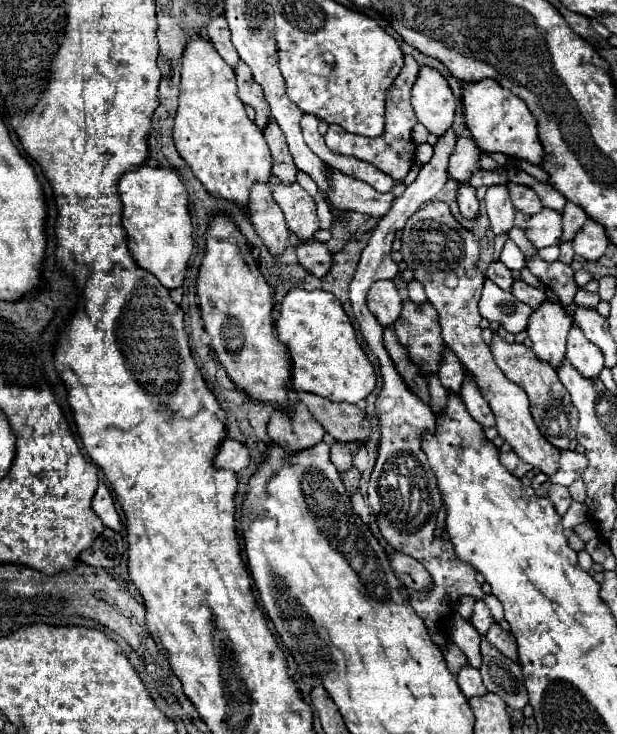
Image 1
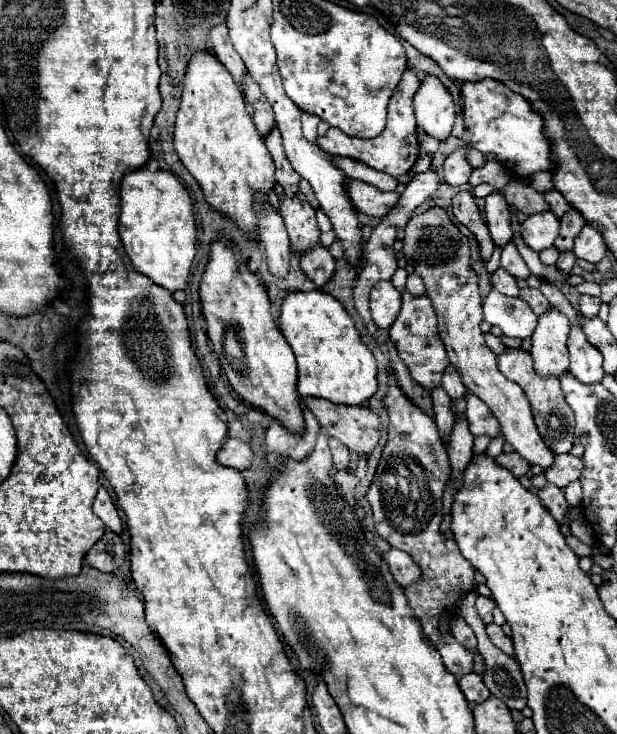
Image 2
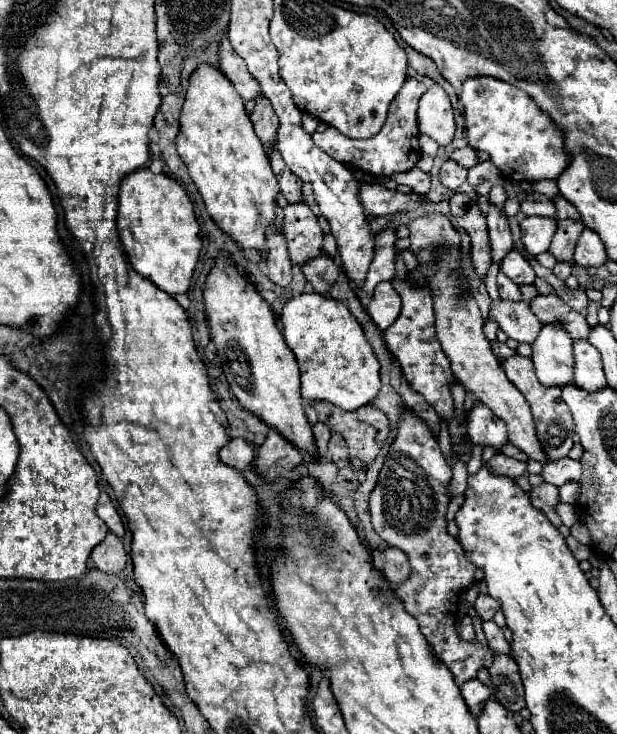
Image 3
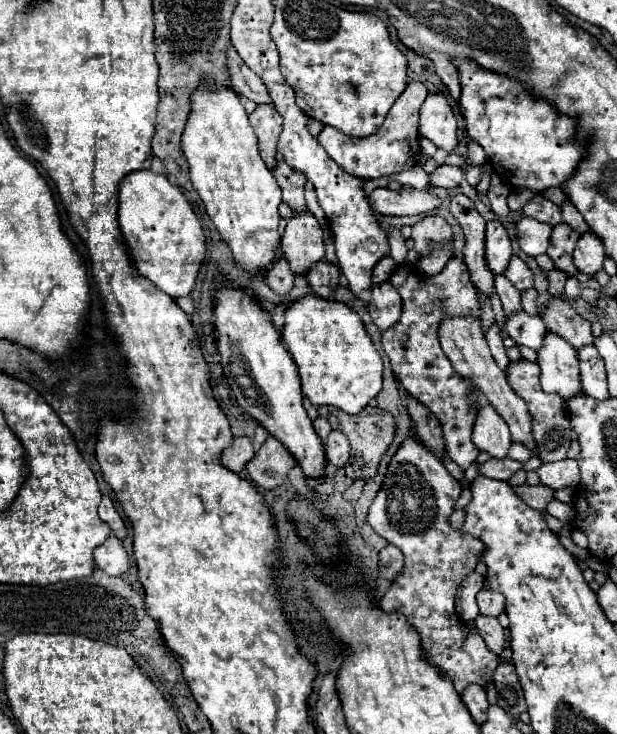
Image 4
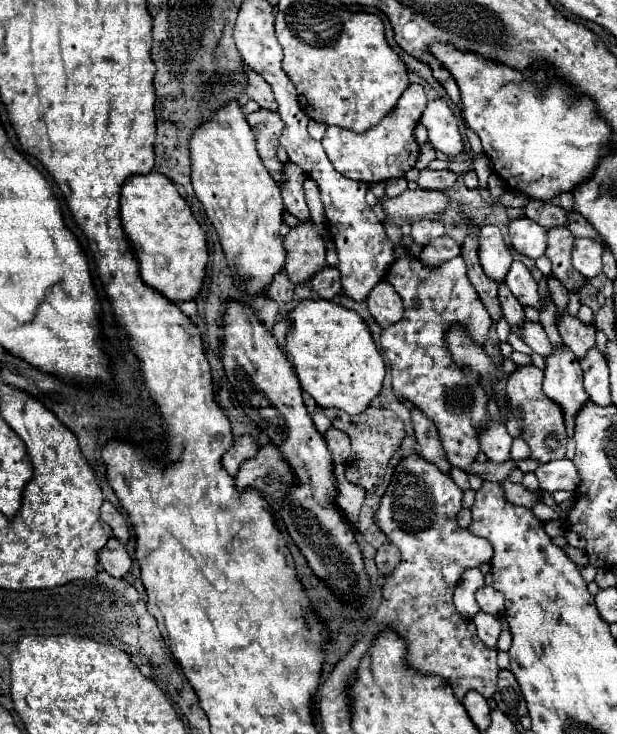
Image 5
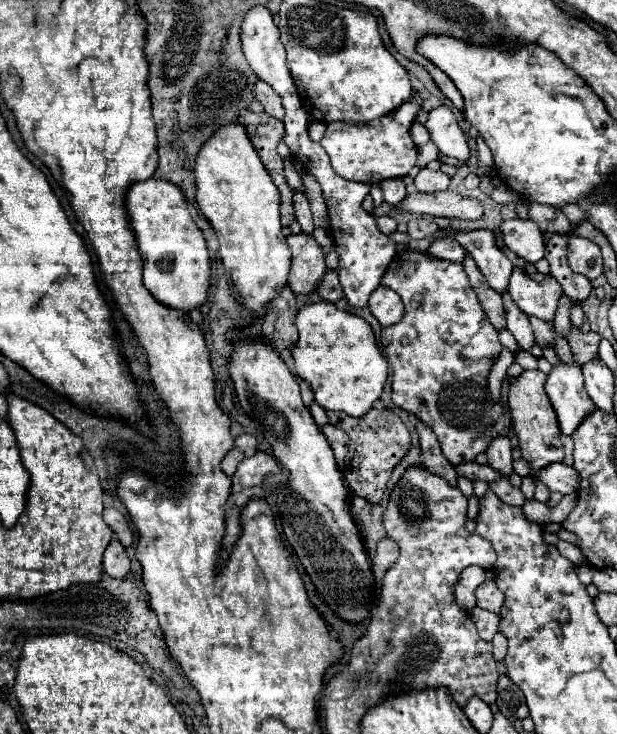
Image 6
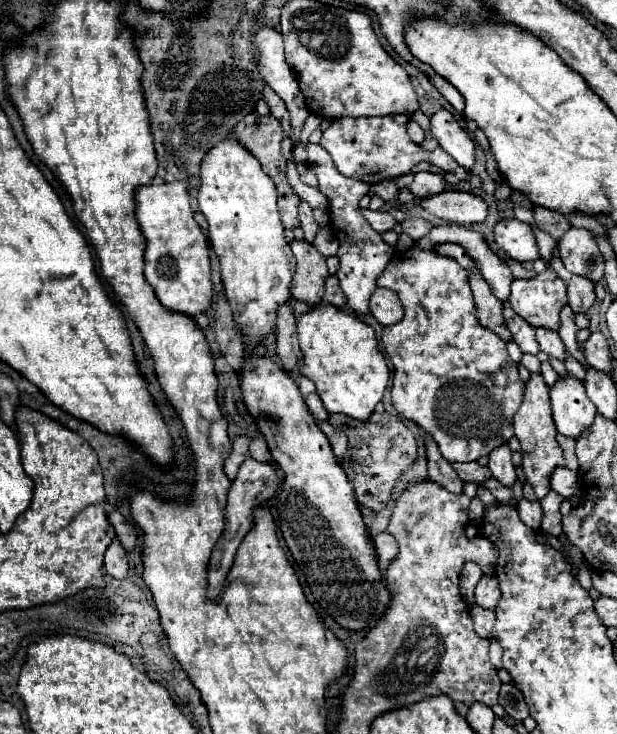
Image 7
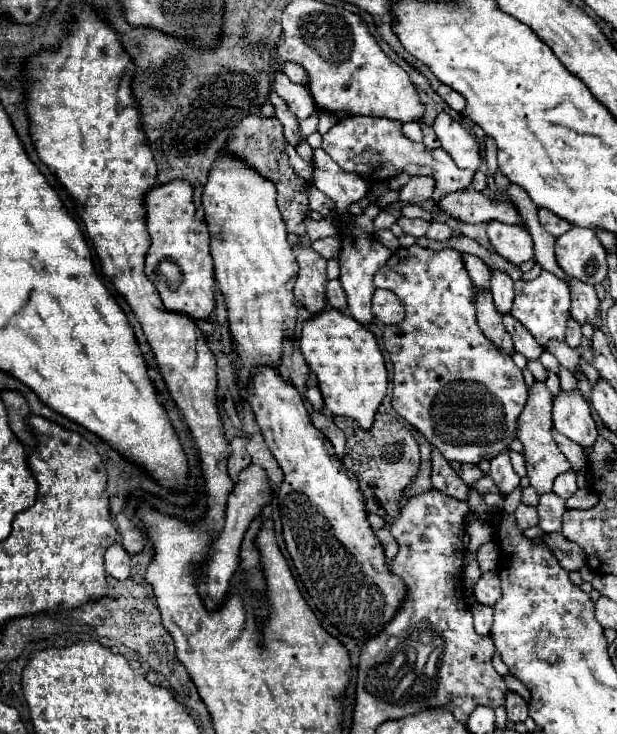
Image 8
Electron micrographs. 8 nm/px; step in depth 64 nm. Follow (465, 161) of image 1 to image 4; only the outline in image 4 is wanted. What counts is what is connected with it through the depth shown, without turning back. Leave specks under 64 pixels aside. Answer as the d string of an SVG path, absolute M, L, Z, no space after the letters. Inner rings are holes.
M444 164L428 174L428 184L438 188L456 188L462 178L464 178L464 172L460 168Z

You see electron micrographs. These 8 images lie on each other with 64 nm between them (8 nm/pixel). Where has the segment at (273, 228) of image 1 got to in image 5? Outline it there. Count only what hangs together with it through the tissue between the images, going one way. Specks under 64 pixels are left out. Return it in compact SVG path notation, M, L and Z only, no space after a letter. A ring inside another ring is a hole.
M280 272L274 282L270 284L270 290L268 290L268 298L282 304L282 306L288 306L290 308L290 302L294 300L294 286L292 282L288 280L286 272Z

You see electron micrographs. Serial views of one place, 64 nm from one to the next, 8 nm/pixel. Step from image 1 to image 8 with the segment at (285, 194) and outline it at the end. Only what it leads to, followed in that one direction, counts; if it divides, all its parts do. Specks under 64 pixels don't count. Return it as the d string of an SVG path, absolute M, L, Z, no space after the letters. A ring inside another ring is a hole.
M294 246L296 262L300 266L294 294L312 316L326 308L326 260L312 248Z

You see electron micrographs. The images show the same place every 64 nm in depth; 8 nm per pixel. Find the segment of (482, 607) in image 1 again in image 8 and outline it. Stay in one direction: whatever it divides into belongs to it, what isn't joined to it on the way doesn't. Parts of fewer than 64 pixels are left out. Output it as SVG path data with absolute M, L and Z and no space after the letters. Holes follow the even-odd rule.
M486 572L486 574L482 574L480 580L478 580L476 586L474 586L474 596L476 596L476 600L478 600L480 604L494 606L496 600L502 596L498 572Z

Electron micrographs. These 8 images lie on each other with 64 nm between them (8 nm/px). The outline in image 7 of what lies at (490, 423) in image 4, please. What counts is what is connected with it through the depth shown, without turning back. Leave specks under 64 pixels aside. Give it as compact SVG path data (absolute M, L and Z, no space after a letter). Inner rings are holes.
M504 444L500 448L496 448L492 454L490 454L490 472L492 472L492 478L496 478L502 486L512 486L518 476L516 476L516 470L514 470L514 464L510 460L510 448Z

